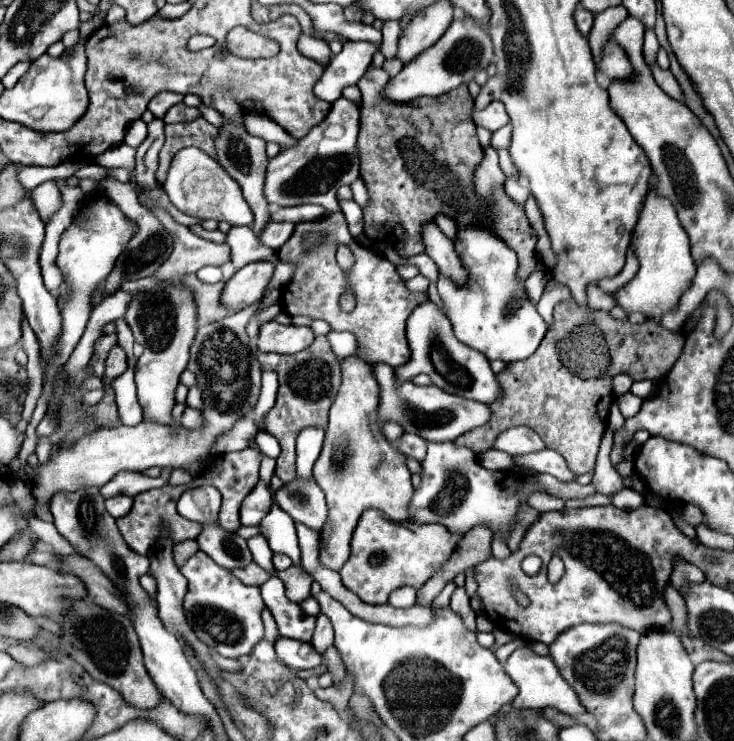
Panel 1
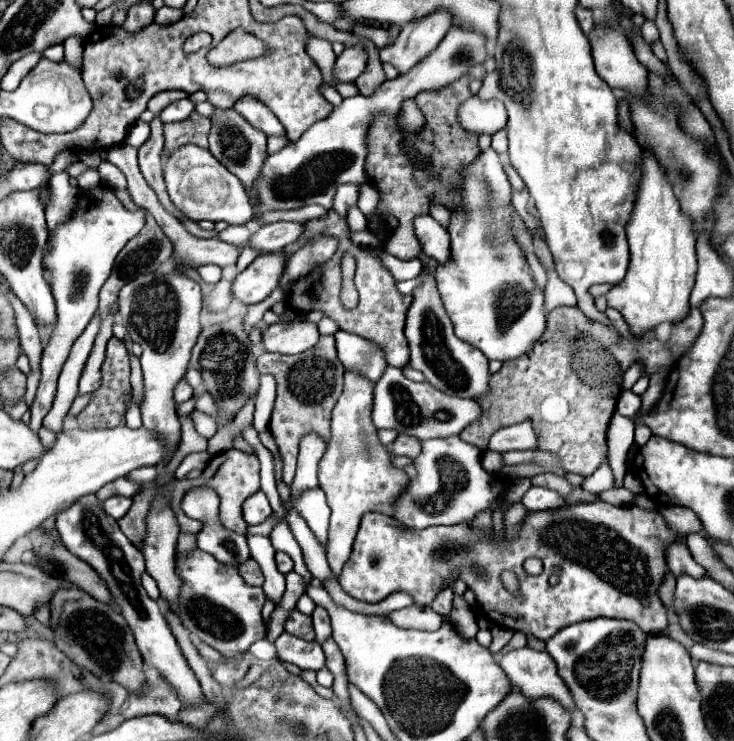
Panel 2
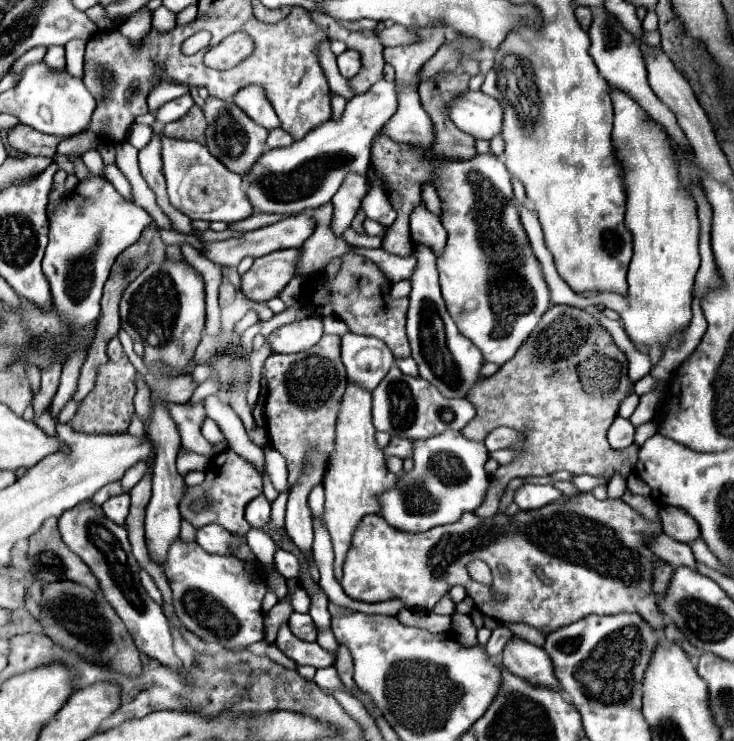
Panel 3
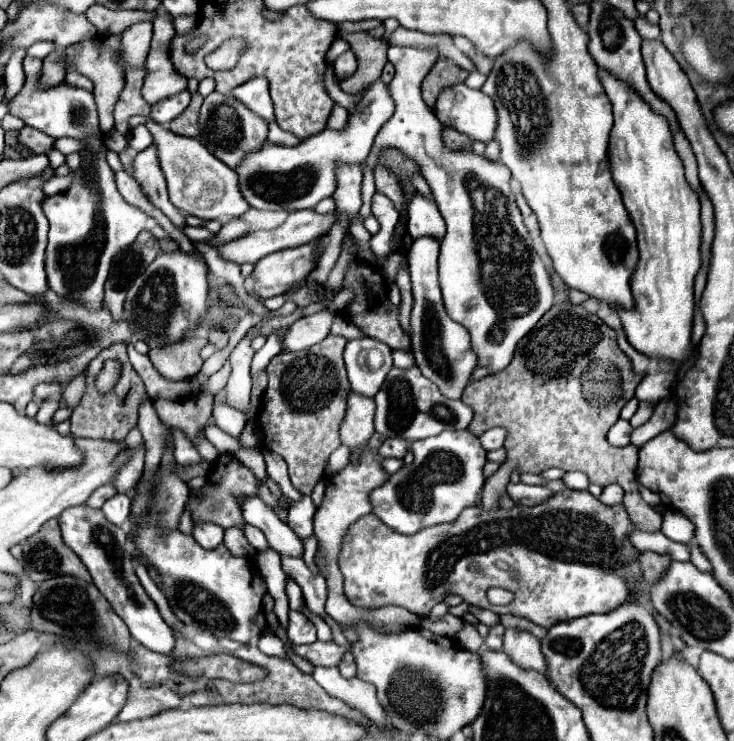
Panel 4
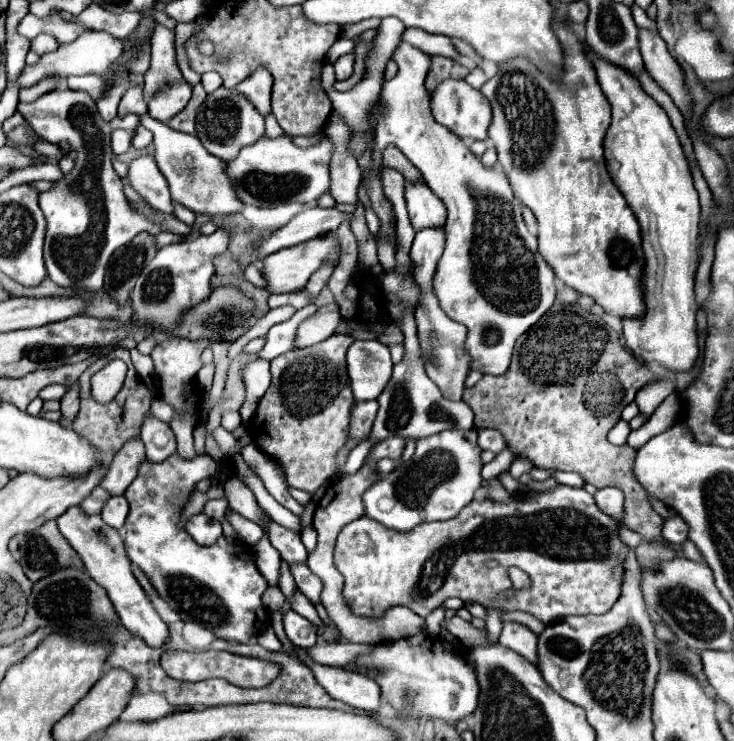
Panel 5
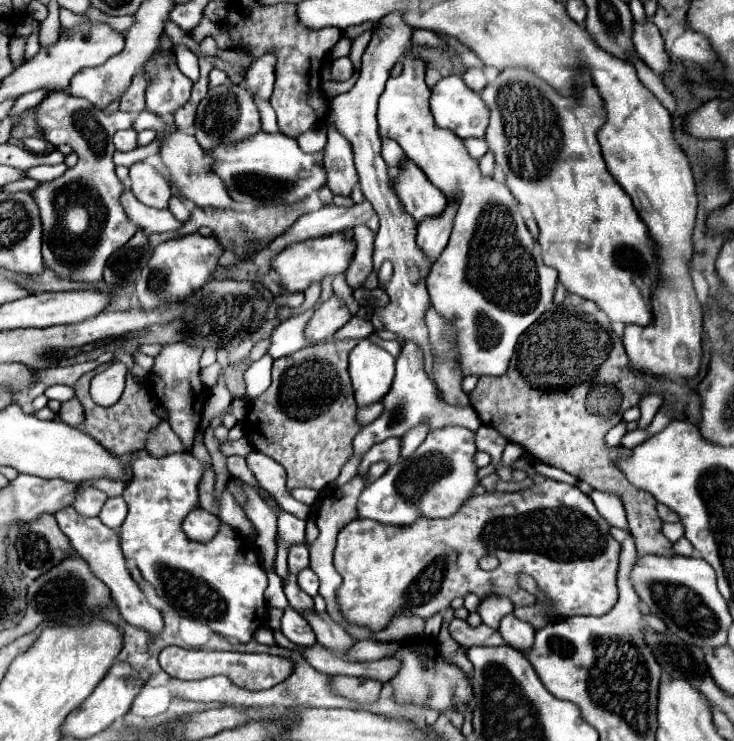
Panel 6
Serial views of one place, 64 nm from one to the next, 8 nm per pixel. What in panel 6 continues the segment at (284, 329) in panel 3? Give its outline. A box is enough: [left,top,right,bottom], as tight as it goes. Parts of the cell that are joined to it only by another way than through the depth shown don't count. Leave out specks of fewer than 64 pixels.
[304,296,350,344]

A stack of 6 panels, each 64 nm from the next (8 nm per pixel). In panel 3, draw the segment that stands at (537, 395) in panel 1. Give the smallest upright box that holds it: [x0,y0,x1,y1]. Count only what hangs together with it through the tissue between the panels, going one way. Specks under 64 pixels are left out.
[462,306,638,520]

